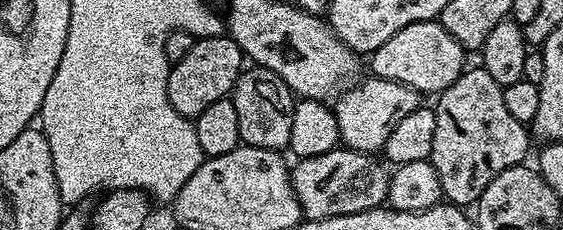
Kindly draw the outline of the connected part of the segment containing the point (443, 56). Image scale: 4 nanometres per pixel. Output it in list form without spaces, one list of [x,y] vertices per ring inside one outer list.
[[[438,20],[418,22],[401,28],[401,32],[393,32],[393,36],[389,36],[389,40],[381,44],[381,48],[370,54],[370,73],[377,78],[405,84],[419,91],[420,95],[438,96],[445,88],[449,88],[449,84],[453,84],[453,80],[462,76],[465,69],[463,57],[463,46],[457,44],[457,40],[449,36],[449,32],[445,32],[445,28]]]

